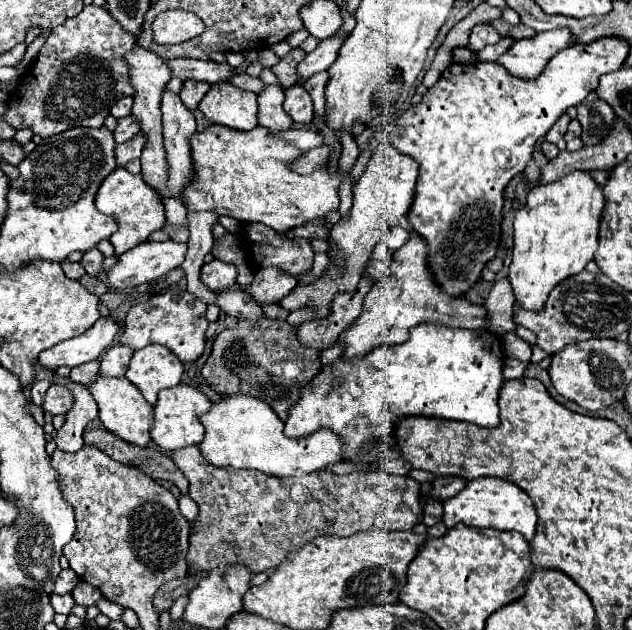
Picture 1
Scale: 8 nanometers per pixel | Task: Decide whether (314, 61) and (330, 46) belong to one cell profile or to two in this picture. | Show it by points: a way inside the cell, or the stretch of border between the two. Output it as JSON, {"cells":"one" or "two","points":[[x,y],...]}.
{"cells":"one","points":[[316,54]]}

